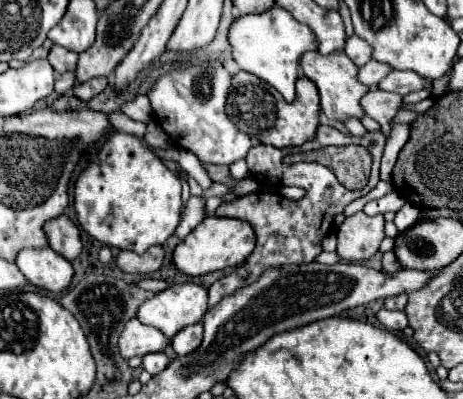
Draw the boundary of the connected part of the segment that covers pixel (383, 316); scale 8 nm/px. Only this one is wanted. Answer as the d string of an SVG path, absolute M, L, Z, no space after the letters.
M380 309L380 311L376 313L376 319L380 321L380 325L382 325L386 331L392 331L392 333L400 333L400 331L408 325L408 319L406 319L406 313L404 313L404 311Z

